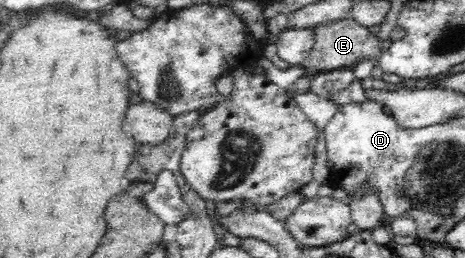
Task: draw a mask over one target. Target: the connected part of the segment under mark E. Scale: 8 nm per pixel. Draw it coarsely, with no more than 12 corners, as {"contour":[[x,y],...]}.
{"contour":[[350,18],[314,27],[299,65],[311,75],[354,67],[381,40]]}

